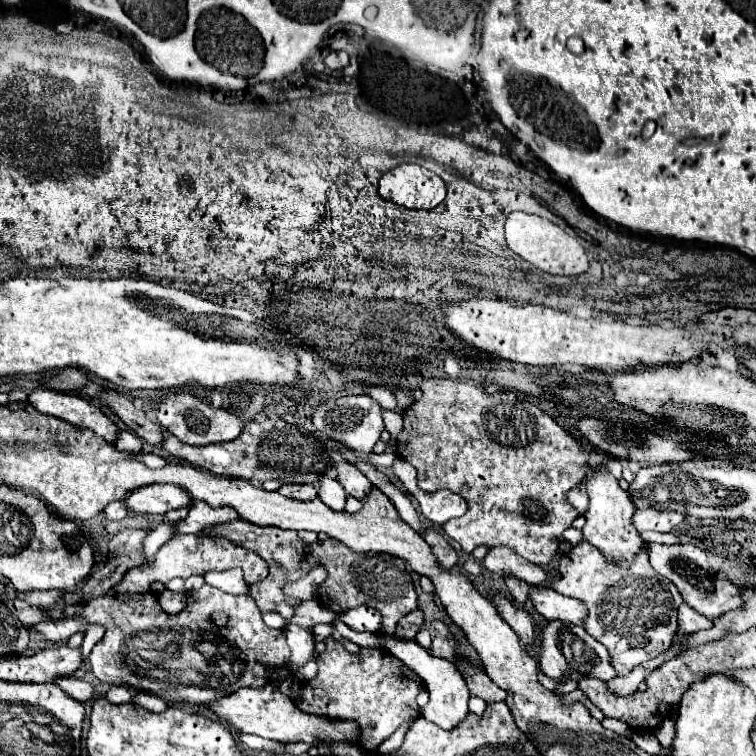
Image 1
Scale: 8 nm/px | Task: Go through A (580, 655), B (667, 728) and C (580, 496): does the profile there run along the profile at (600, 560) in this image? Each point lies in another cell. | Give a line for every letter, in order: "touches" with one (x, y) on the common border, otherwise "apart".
A: touches (604, 646)
B: apart
C: apart

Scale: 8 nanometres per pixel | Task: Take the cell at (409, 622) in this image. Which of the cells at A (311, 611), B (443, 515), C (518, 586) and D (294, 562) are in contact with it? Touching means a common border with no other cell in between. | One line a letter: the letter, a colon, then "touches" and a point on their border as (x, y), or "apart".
A: apart
B: apart
C: apart
D: touches (402, 617)

